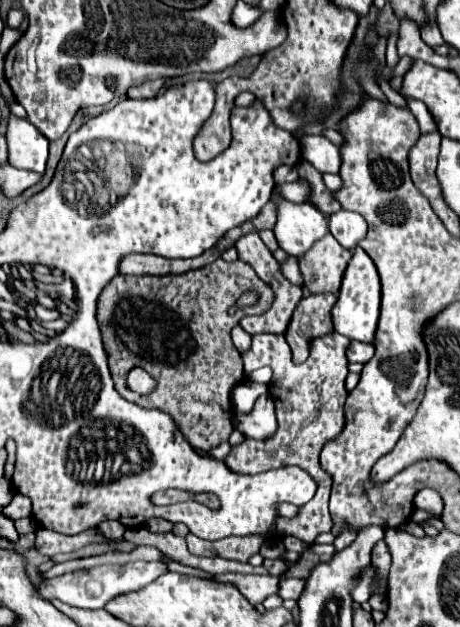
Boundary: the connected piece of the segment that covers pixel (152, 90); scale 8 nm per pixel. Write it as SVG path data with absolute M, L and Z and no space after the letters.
M154 81L154 83L144 83L144 85L138 85L138 87L130 87L130 91L126 95L130 99L150 99L150 97L158 95L162 83L164 81Z

